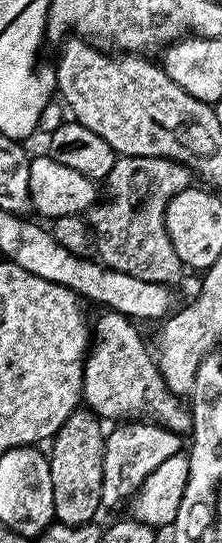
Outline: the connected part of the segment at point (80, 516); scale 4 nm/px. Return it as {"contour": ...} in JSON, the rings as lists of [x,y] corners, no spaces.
{"contour":[[[78,407],[59,427],[57,434],[51,438],[53,450],[48,450],[51,467],[51,491],[55,495],[55,518],[68,525],[88,525],[94,520],[97,512],[103,509],[101,492],[103,491],[103,459],[105,458],[106,430],[101,430],[102,422],[96,413],[88,407]]]}

